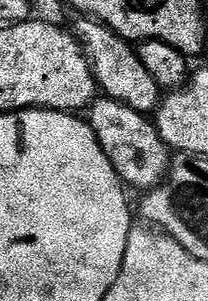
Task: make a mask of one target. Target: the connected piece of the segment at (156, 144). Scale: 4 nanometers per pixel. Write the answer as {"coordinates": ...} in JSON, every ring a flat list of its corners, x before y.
{"coordinates":[[99,98,89,109,89,123,101,150,105,150,109,162,113,162,113,170,117,170,128,189,150,190,166,180,173,153,144,113,129,110,129,106,116,100]]}

